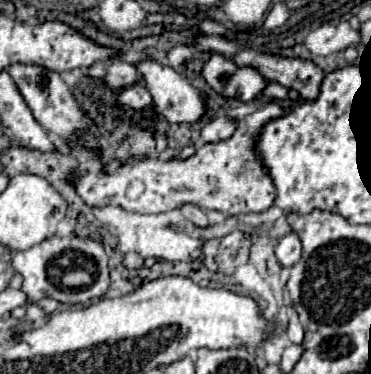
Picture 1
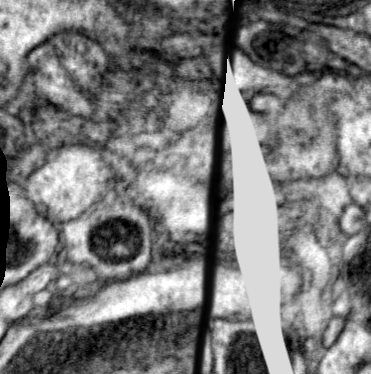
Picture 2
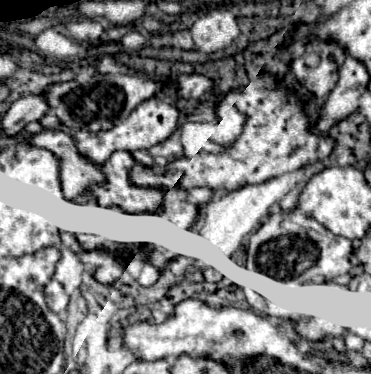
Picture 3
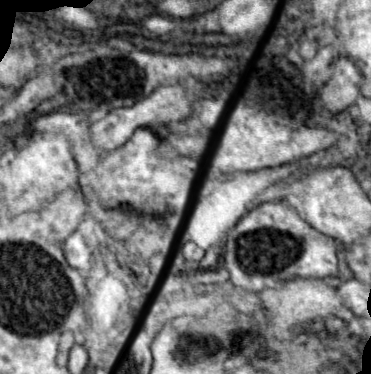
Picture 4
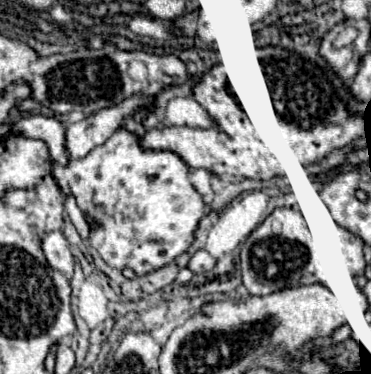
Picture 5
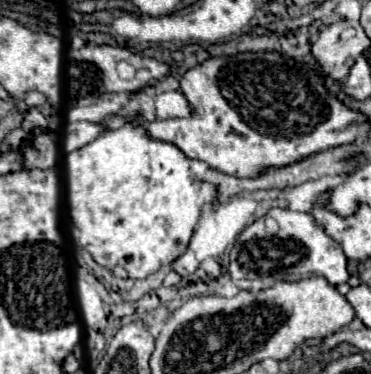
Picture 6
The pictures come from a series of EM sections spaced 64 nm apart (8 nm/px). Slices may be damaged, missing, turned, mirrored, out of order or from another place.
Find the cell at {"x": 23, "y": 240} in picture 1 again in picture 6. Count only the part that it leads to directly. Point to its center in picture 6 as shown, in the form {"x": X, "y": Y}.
{"x": 365, "y": 232}

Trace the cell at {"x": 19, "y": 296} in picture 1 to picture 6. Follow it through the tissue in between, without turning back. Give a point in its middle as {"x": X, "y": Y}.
{"x": 370, "y": 307}

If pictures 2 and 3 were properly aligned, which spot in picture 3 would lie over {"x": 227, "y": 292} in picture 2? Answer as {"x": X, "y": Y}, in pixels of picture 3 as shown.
{"x": 145, "y": 337}

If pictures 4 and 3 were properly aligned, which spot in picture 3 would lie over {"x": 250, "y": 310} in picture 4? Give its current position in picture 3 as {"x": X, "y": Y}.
{"x": 266, "y": 331}

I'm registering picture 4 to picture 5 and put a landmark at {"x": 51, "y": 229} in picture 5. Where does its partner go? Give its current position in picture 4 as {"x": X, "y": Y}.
{"x": 71, "y": 228}

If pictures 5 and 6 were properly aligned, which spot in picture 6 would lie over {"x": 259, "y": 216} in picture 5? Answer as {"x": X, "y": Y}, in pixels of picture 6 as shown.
{"x": 246, "y": 217}

